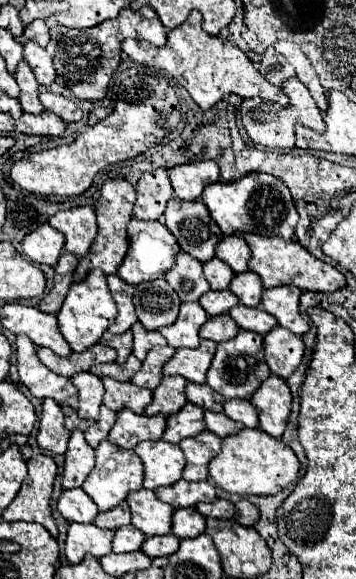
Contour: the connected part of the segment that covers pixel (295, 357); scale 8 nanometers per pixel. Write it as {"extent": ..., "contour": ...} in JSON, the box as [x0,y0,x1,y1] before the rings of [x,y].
{"extent":[263,326,305,380],"contour":[[[277,326],[263,336],[263,348],[271,372],[287,380],[301,364],[305,344],[291,330]]]}

